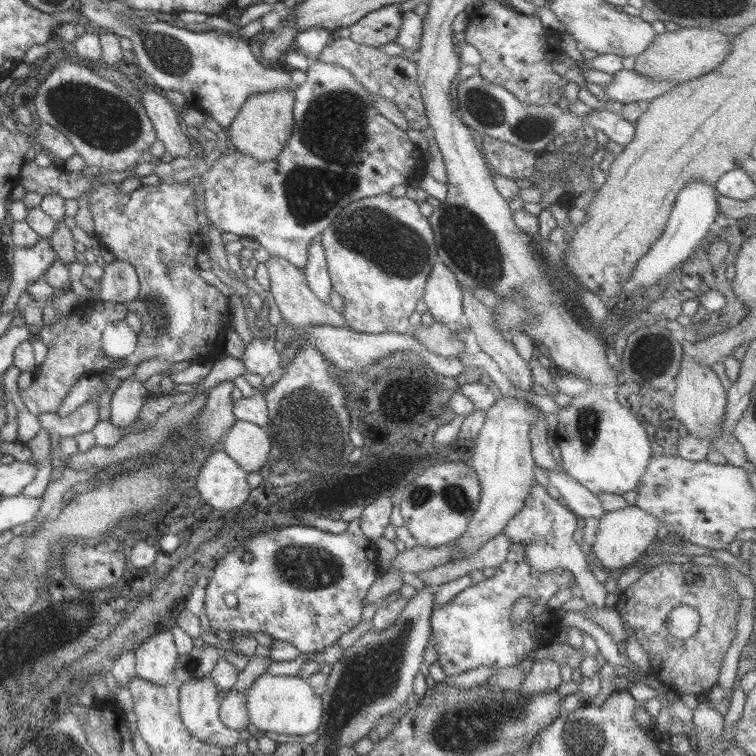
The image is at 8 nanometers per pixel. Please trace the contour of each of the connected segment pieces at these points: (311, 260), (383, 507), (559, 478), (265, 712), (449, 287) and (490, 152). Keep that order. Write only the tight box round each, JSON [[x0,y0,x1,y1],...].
[[302,236,330,302],[358,497,392,542],[547,472,605,520],[244,673,322,736],[421,260,462,326],[481,134,535,180]]

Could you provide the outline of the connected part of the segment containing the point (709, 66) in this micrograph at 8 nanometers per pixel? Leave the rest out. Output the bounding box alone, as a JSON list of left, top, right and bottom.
[633,27,732,86]

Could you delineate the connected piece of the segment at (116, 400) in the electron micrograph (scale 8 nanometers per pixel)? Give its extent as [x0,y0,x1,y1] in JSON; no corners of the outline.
[108,379,145,430]

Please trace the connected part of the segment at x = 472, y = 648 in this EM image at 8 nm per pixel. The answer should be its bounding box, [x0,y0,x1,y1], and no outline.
[430,544,575,676]

